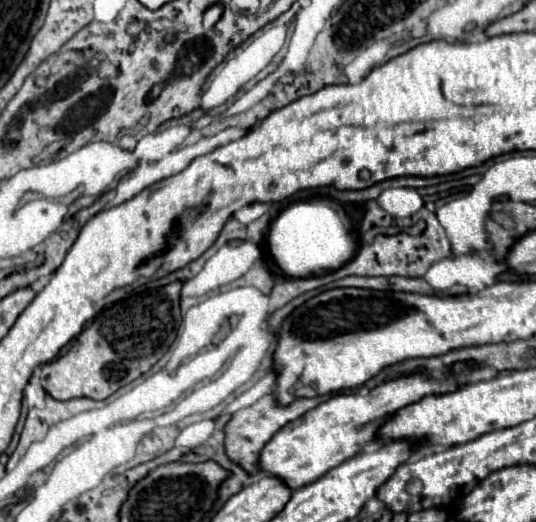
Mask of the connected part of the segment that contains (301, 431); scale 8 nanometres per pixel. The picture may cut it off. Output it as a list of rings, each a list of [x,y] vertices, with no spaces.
[[[456,363],[452,369],[452,379],[440,383],[430,381],[426,375],[408,375],[398,377],[394,381],[382,383],[380,387],[368,393],[348,393],[348,395],[334,395],[328,401],[320,403],[298,421],[284,425],[262,449],[260,453],[260,469],[268,471],[270,475],[278,477],[290,489],[300,489],[330,469],[340,465],[342,461],[354,457],[366,443],[376,441],[378,427],[388,421],[394,411],[406,407],[414,401],[420,401],[424,395],[430,393],[446,393],[458,387],[458,377],[464,373],[464,365]]]

